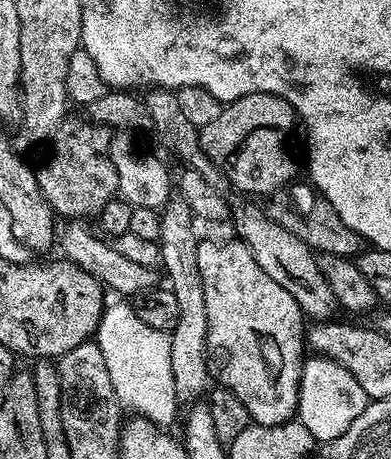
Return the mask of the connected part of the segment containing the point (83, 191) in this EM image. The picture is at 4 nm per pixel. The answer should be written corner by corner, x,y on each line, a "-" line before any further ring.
67,119
49,142
50,150
46,158
36,165
36,172
40,191
59,218
93,218
109,200
118,197
116,167
109,154
111,136
111,130
105,125
96,125
89,119

